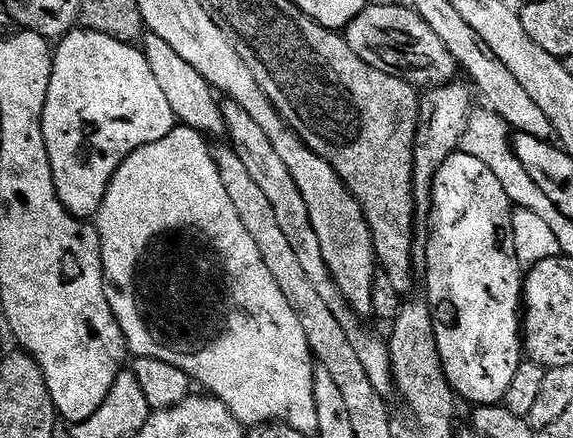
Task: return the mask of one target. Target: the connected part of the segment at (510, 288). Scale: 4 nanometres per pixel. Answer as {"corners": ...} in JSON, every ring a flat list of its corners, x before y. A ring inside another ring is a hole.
{"corners":[[461,151,444,159,444,167,440,167,434,180,424,276,426,276,424,297,430,303,430,314,436,331,436,347,440,351,444,375,448,379,450,388,461,400,463,397,464,400,471,401,471,406,474,407,505,402,506,392,512,383,512,375,516,375,516,367,520,367,520,363,524,360,524,266,516,259,516,243,512,239,512,202,508,199,504,187,500,187,500,179,496,179,496,175,492,175,492,171,488,171,488,167,480,163,480,159]]}

